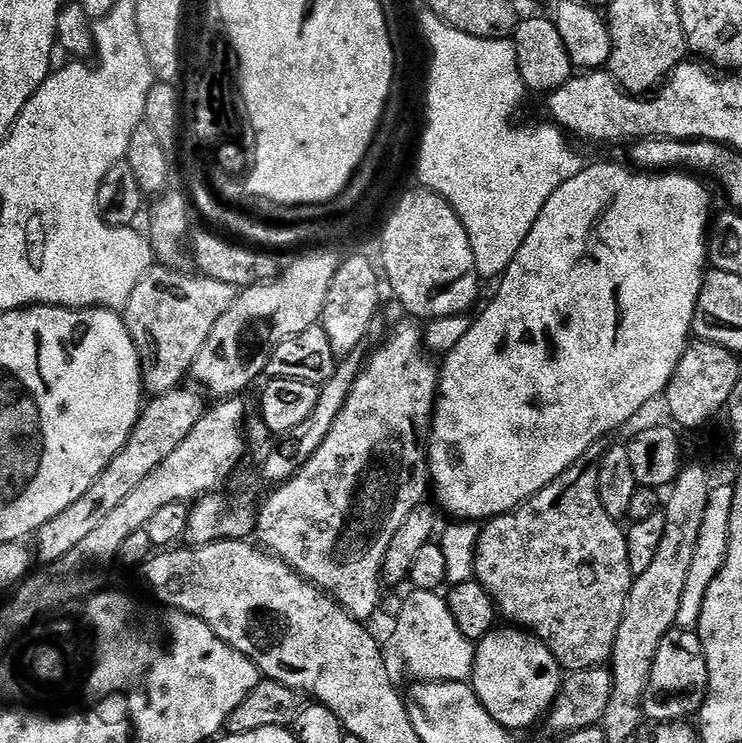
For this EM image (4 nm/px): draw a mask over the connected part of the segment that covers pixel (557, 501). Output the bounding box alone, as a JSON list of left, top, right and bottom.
[475,442,634,674]

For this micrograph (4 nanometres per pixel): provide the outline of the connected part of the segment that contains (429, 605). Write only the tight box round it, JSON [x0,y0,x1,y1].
[392,591,476,684]

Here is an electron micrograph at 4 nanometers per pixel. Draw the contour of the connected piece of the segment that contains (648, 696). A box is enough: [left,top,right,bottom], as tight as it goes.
[642,626,708,724]

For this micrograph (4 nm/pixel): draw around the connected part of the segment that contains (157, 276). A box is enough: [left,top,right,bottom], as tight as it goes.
[122,267,238,396]

